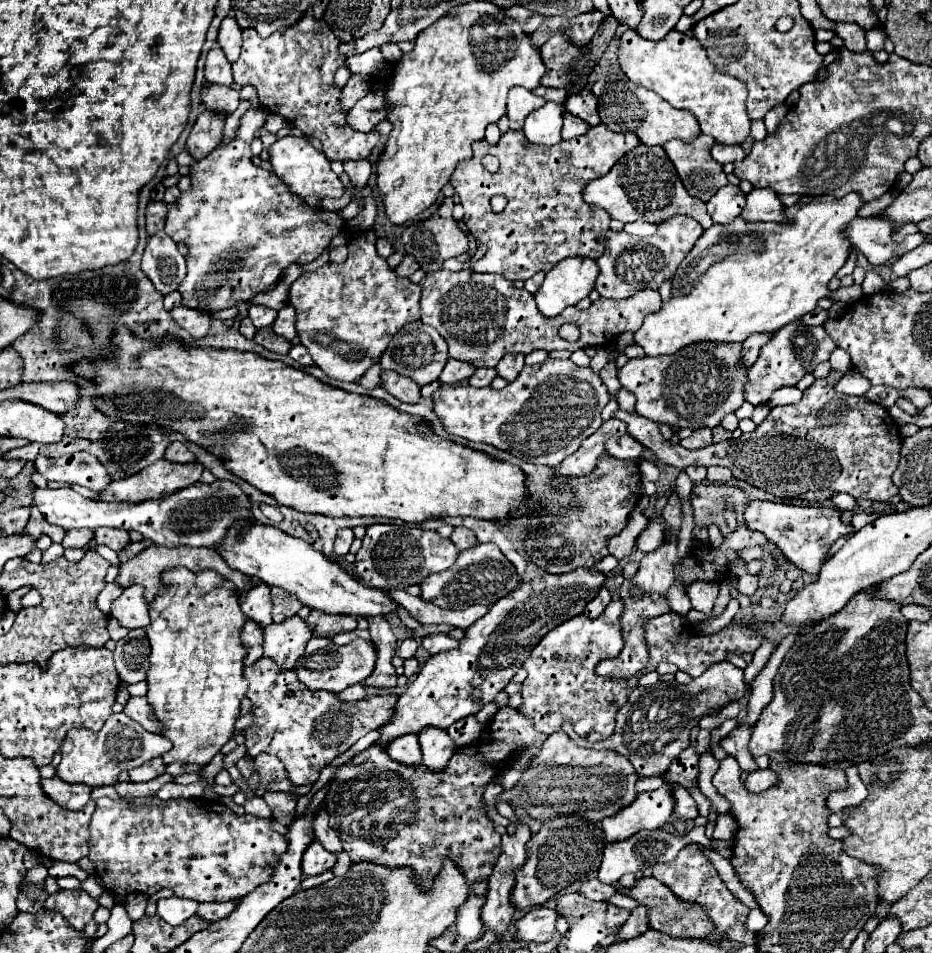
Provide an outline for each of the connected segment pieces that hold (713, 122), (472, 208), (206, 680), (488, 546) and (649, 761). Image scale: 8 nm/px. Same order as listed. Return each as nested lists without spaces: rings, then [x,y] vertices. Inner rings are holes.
[[[628,29],[622,35],[622,39],[620,39],[618,61],[620,61],[620,67],[628,75],[630,81],[634,81],[636,85],[642,85],[642,87],[658,93],[672,107],[690,111],[698,119],[702,133],[712,135],[718,143],[724,143],[724,145],[742,145],[750,137],[750,119],[748,119],[748,111],[746,111],[748,87],[744,85],[744,81],[740,81],[740,79],[736,79],[732,75],[722,73],[708,59],[704,45],[698,39],[694,39],[694,35],[678,33],[676,29],[672,29],[664,39],[660,39],[660,41],[648,41],[644,37],[640,37],[638,31]]]
[[[602,123],[590,127],[588,133],[576,139],[560,141],[558,145],[552,147],[534,145],[526,139],[522,131],[512,131],[512,129],[502,133],[496,145],[488,145],[486,139],[474,141],[472,157],[460,161],[454,175],[450,177],[450,183],[456,189],[456,195],[460,197],[460,203],[464,207],[464,221],[468,225],[468,231],[472,233],[478,245],[486,245],[484,257],[474,261],[472,269],[476,273],[498,273],[508,281],[526,281],[536,271],[550,271],[558,261],[572,255],[598,259],[604,253],[604,235],[610,225],[610,215],[600,207],[588,205],[582,197],[582,191],[590,181],[606,175],[628,151],[636,149],[638,145],[642,145],[642,141],[634,133],[612,133]],[[486,153],[500,159],[498,173],[488,173],[482,167],[480,159]],[[494,195],[504,195],[508,199],[508,205],[500,213],[494,213],[490,207],[490,199]]]
[[[176,567],[164,573],[164,583],[170,589],[162,591],[150,605],[150,625],[146,627],[152,647],[146,699],[162,725],[160,733],[172,741],[172,749],[162,755],[164,765],[178,761],[206,767],[232,737],[234,723],[240,715],[240,701],[248,689],[248,681],[244,679],[244,649],[240,647],[240,627],[246,615],[240,611],[240,599],[232,595],[232,587],[214,571],[194,575],[184,567]]]
[[[482,543],[462,551],[456,563],[448,571],[442,571],[440,575],[432,575],[424,579],[424,583],[420,583],[422,597],[446,609],[464,609],[476,603],[490,607],[498,599],[514,591],[518,585],[520,585],[520,577],[516,573],[516,567],[502,555],[502,551],[494,543]]]
[[[720,661],[708,667],[704,675],[692,679],[690,685],[680,685],[676,681],[666,683],[658,681],[652,687],[638,685],[628,703],[618,711],[616,729],[610,737],[590,745],[586,739],[572,731],[572,723],[564,723],[564,731],[580,745],[580,747],[594,747],[594,749],[612,749],[620,755],[626,755],[632,765],[636,767],[638,775],[652,777],[664,775],[670,763],[690,745],[690,729],[700,721],[702,715],[710,713],[712,709],[720,709],[730,701],[736,701],[744,695],[744,671],[734,667],[728,661]]]

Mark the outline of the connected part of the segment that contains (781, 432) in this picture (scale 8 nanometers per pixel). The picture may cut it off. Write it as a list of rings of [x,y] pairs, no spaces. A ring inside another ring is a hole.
[[[832,369],[828,377],[816,379],[804,391],[800,403],[774,407],[752,433],[694,451],[672,445],[660,435],[654,421],[636,413],[618,409],[614,417],[622,419],[628,425],[628,433],[650,449],[662,465],[672,465],[676,469],[686,469],[690,465],[722,465],[728,467],[736,479],[760,487],[788,505],[826,503],[840,491],[856,499],[888,501],[898,493],[890,479],[902,447],[898,423],[882,405],[866,397],[838,393],[836,383],[842,375],[842,371]]]

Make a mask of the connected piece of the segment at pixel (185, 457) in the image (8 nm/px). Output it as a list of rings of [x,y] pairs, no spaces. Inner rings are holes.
[[[174,441],[174,443],[170,443],[170,445],[168,445],[164,459],[174,461],[174,463],[190,463],[190,461],[194,461],[194,453],[190,453],[190,451],[186,449],[186,445],[184,445],[184,443]]]

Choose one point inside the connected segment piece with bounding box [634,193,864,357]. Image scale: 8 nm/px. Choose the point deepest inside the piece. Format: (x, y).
(743, 277)

